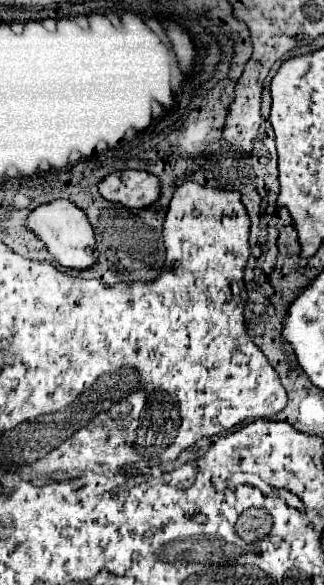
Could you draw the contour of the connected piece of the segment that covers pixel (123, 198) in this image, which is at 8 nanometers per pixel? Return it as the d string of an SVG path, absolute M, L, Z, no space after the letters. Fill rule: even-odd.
M116 171L98 183L104 199L124 207L146 207L158 199L158 179L148 171Z

